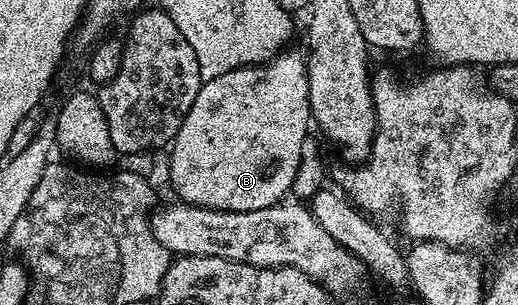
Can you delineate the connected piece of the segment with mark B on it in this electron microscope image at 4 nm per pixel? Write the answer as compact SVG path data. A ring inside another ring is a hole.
M282 51L276 57L272 57L264 65L248 65L235 71L227 71L215 79L204 82L195 95L195 103L191 103L191 111L183 119L179 131L173 136L168 146L169 152L169 181L173 189L178 193L180 200L186 205L198 205L208 209L222 209L223 211L259 211L259 207L271 207L286 200L287 194L292 190L297 172L301 166L301 152L303 143L310 136L311 114L309 112L309 66L304 52L289 53Z

